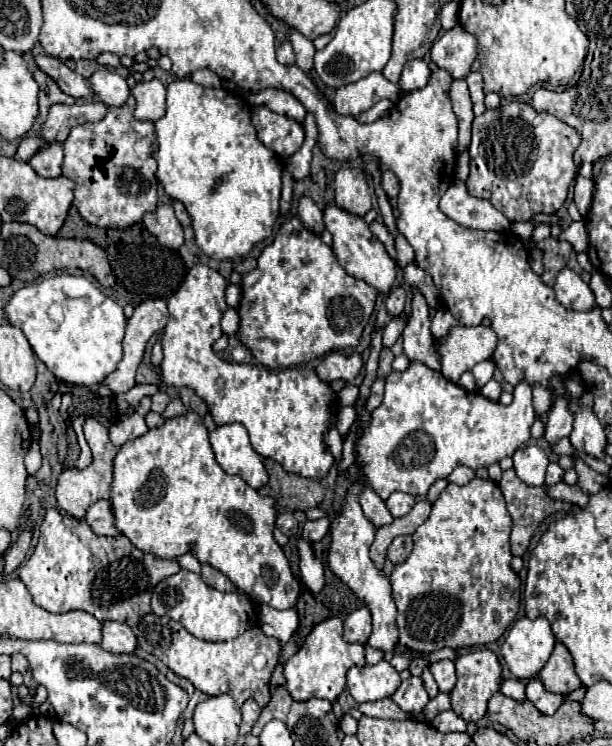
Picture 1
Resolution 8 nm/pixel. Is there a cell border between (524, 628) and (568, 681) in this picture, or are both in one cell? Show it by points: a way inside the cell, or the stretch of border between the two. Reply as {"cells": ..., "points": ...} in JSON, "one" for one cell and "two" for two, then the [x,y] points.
{"cells":"two","points":[[538,676],[538,673],[540,673],[548,659],[552,656],[557,642]]}

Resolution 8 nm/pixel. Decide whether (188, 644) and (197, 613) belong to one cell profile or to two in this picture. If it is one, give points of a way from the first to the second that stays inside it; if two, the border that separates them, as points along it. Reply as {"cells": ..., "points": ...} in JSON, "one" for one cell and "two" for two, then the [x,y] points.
{"cells":"two","points":[[151,612],[160,617],[170,617],[170,619],[180,623],[194,637],[209,642],[231,641],[249,628],[258,625]]}

